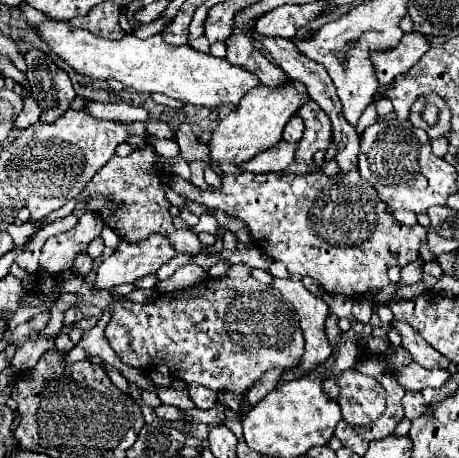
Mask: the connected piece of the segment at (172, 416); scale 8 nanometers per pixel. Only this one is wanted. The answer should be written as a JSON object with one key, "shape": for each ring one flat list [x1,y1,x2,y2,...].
{"shape":[[159,406,159,408,155,408,155,414,159,416,159,418,163,418,163,420,171,420,171,422,175,422,175,420,183,420,185,418,185,412,181,410,181,408,177,408,177,406]]}

